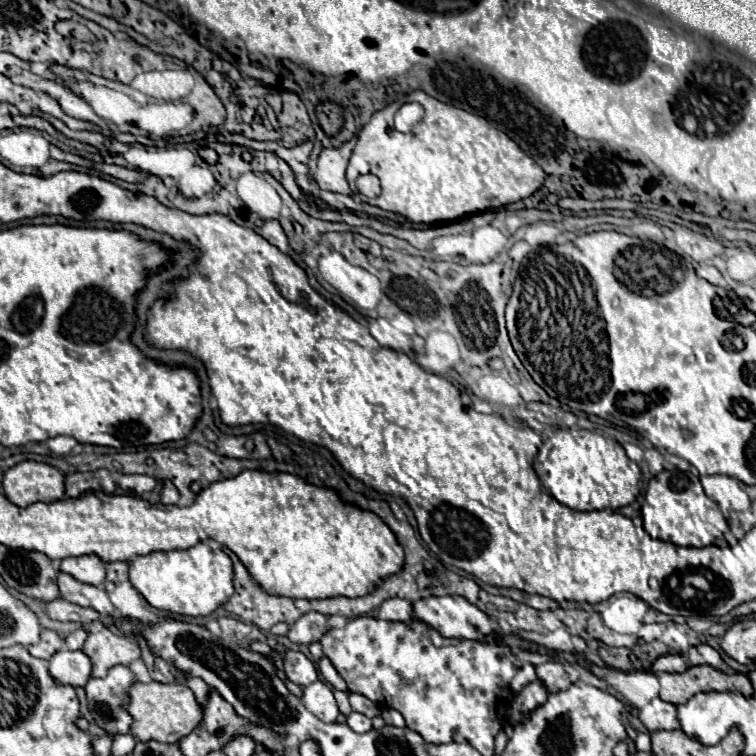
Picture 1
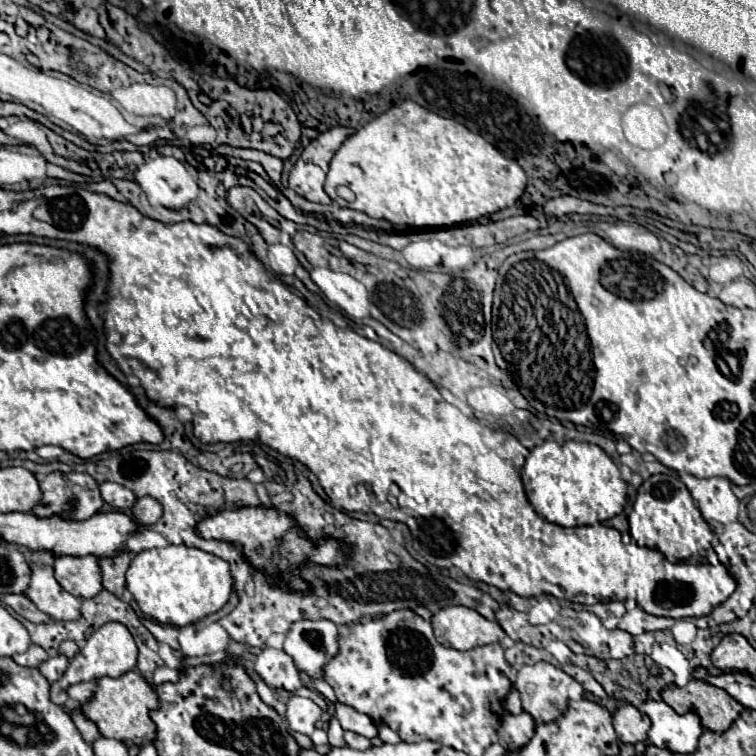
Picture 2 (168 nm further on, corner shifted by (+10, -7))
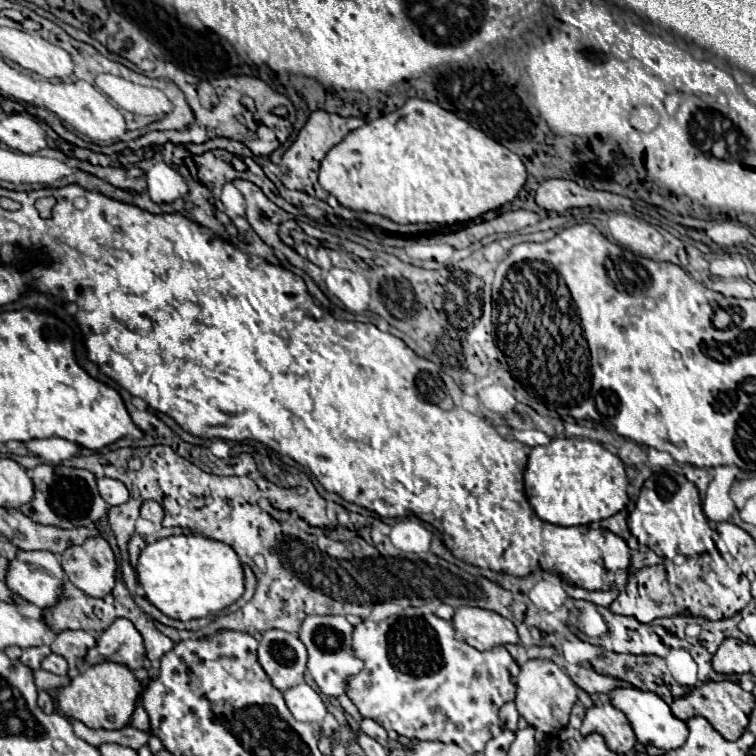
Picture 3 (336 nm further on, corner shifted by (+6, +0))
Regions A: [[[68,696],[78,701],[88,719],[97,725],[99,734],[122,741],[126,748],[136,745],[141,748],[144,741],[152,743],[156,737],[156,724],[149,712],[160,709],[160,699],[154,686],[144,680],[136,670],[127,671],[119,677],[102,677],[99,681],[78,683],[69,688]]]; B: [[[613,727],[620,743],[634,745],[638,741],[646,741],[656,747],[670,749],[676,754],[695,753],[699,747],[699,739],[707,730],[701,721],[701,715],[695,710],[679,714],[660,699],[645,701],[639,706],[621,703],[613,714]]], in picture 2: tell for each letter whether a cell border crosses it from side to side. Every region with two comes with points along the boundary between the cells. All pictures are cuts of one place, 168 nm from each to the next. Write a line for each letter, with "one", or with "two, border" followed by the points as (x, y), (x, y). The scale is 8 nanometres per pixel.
A: two, border (97, 682), (92, 698), (81, 705)
B: two, border (639, 706), (651, 722), (647, 732), (647, 741)

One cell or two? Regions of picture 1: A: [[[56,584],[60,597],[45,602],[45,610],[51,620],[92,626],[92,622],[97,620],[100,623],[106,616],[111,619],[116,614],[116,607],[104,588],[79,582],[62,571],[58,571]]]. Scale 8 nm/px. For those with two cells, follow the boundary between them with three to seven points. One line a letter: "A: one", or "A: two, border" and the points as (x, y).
A: two, border (60, 597), (80, 606), (91, 607), (102, 619)

